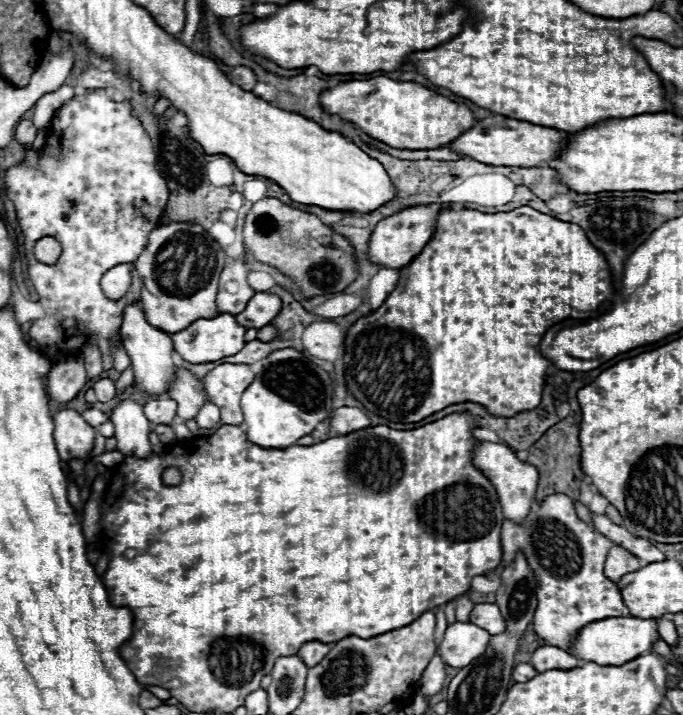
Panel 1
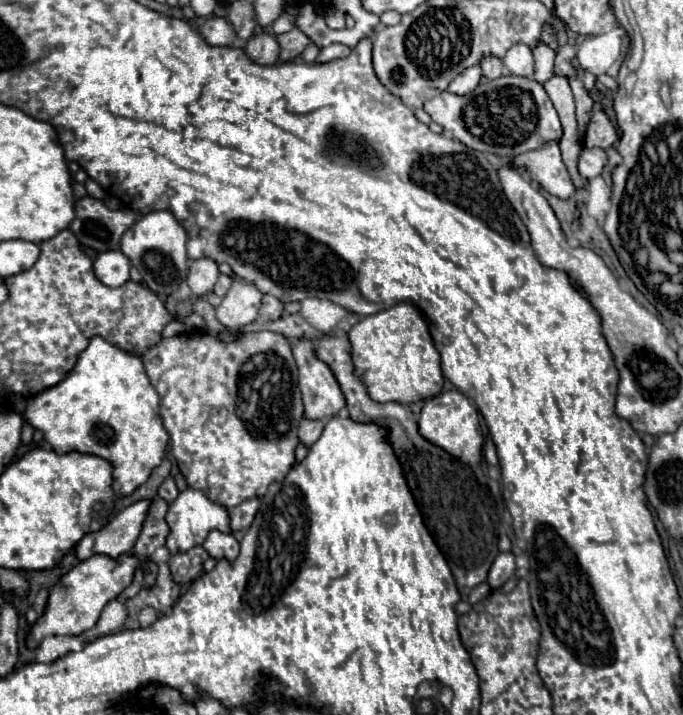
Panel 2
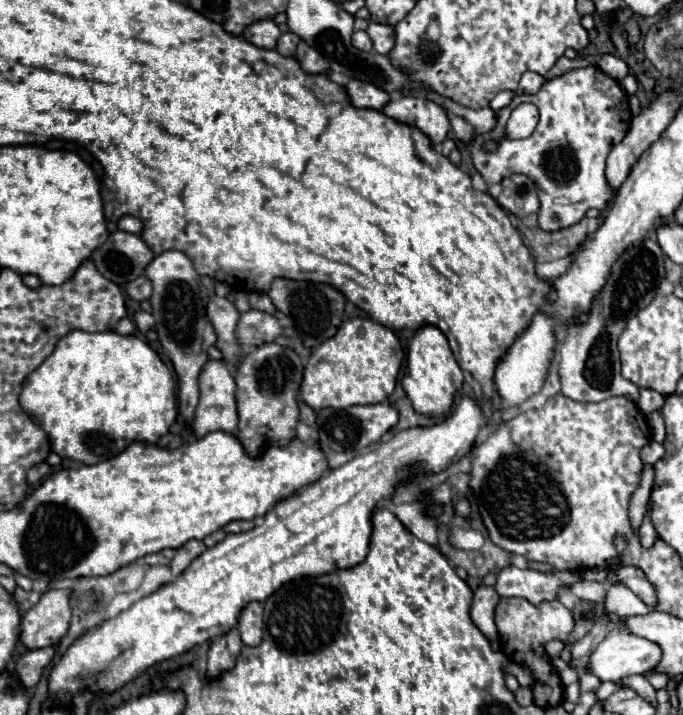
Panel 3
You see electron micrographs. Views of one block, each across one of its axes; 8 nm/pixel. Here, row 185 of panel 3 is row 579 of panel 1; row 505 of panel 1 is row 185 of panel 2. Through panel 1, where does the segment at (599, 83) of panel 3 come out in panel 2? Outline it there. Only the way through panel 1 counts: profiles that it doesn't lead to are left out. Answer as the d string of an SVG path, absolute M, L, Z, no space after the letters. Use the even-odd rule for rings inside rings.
M548 142L540 150L516 156L512 166L514 168L524 166L530 172L532 182L542 186L544 190L548 190L552 196L570 198L576 190L572 180L570 180L570 174L566 170L566 166L560 158L558 142Z

